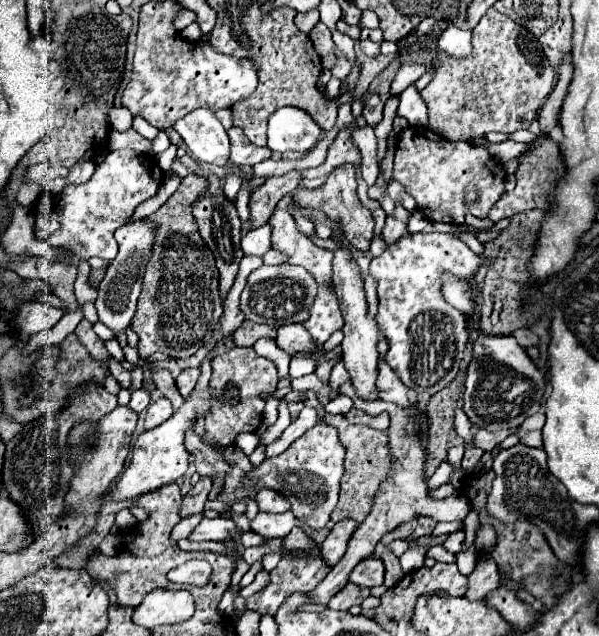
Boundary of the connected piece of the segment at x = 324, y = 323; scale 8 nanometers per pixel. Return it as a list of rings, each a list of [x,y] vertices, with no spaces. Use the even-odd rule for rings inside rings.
[[[319,282],[317,300],[311,308],[309,320],[303,326],[309,328],[309,332],[315,336],[317,348],[321,348],[335,330],[343,328],[343,316],[339,312],[335,292],[325,282]]]

